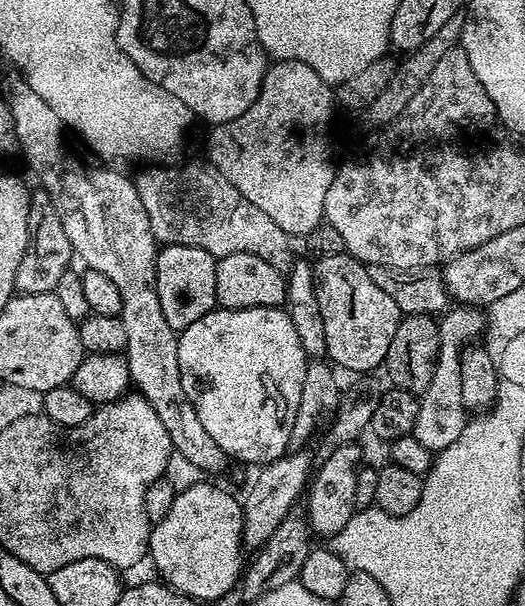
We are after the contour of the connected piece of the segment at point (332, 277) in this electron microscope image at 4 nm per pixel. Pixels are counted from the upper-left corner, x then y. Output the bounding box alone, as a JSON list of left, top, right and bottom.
[313,254,403,370]

